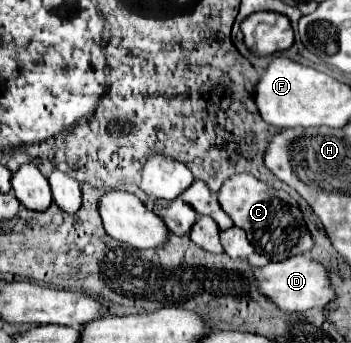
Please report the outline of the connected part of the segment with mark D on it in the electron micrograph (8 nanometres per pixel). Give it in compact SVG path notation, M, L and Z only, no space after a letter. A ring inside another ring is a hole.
M295 255L279 263L269 263L265 267L259 267L255 269L255 277L261 293L285 311L303 313L313 307L323 309L331 303L331 299L335 299L331 281L327 281L327 269L323 269L323 265L319 265L317 261L311 261L307 255Z

